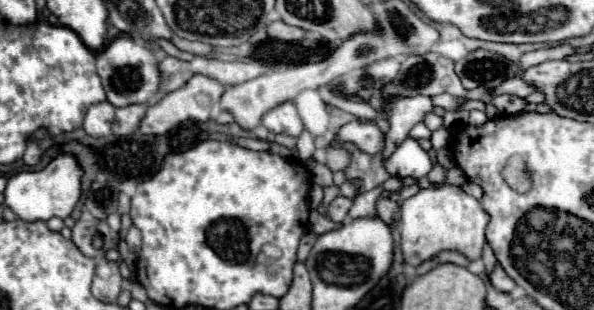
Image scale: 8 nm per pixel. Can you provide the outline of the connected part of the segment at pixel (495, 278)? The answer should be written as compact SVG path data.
M496 265L494 271L490 273L490 283L492 283L498 291L502 291L502 293L510 293L510 291L516 287L516 283L504 273L504 269L502 269L500 265Z

